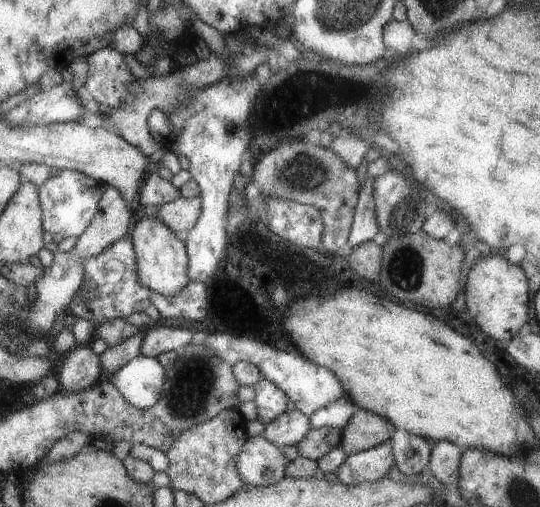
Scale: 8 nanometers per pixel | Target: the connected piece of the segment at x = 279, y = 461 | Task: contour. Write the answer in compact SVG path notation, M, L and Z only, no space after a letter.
M260 435L248 437L234 457L236 474L246 484L274 484L283 477L285 466L290 462L282 449Z

